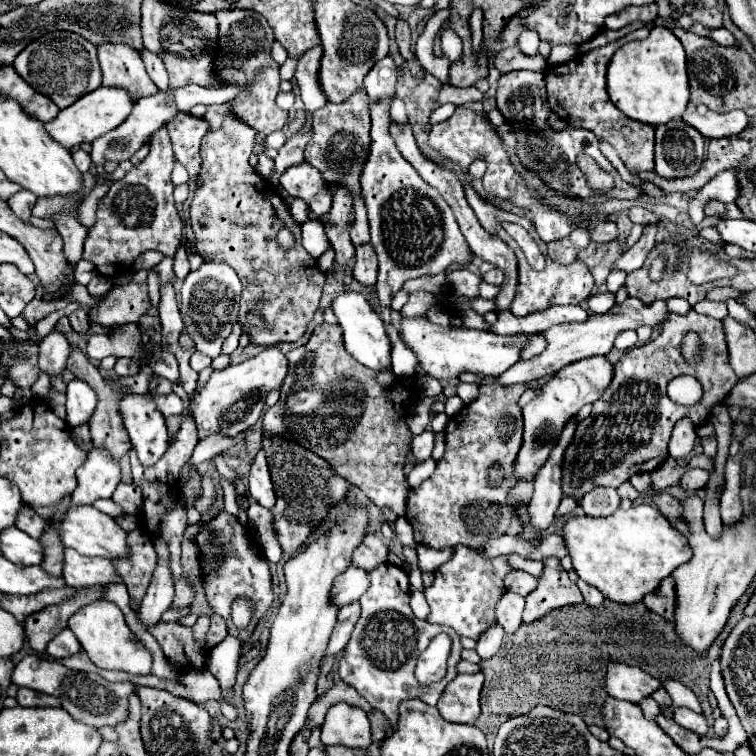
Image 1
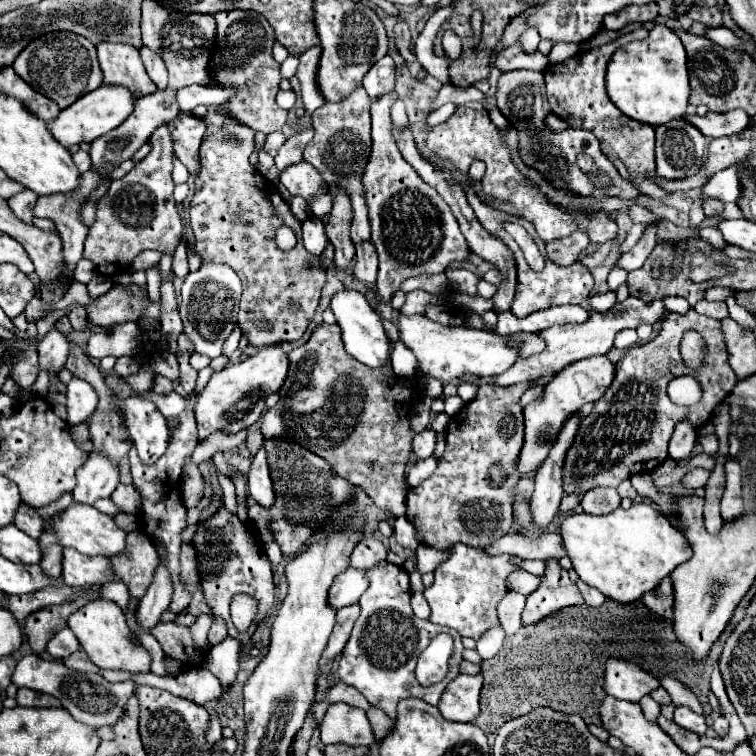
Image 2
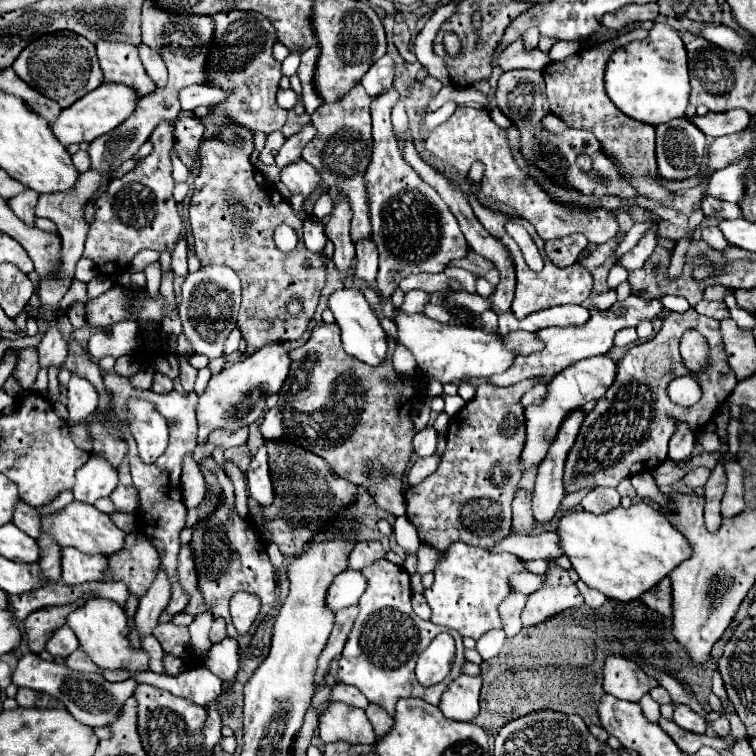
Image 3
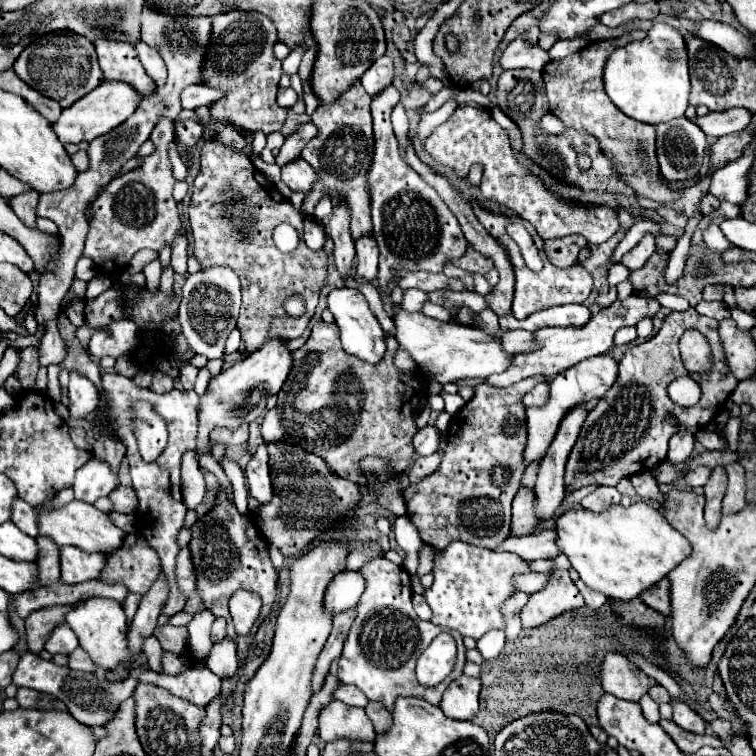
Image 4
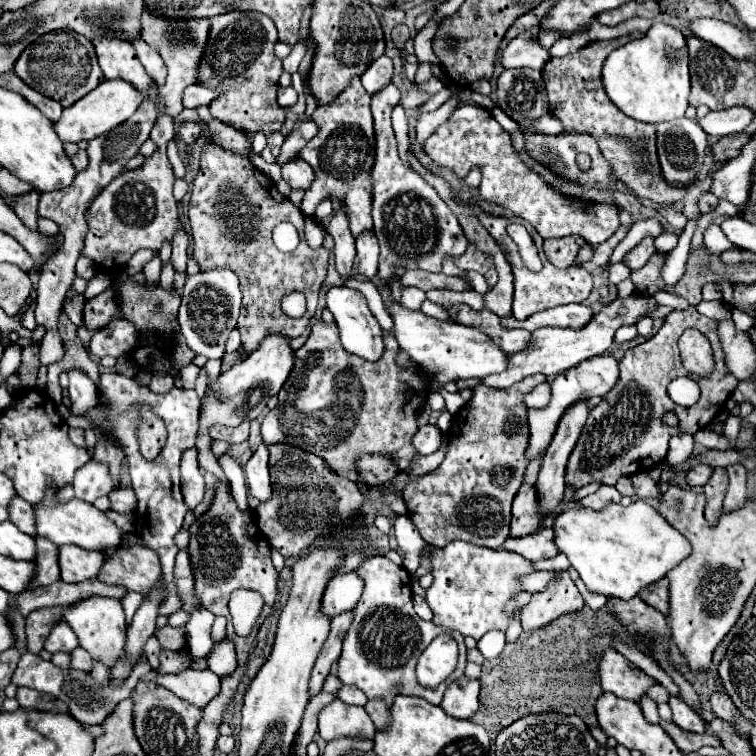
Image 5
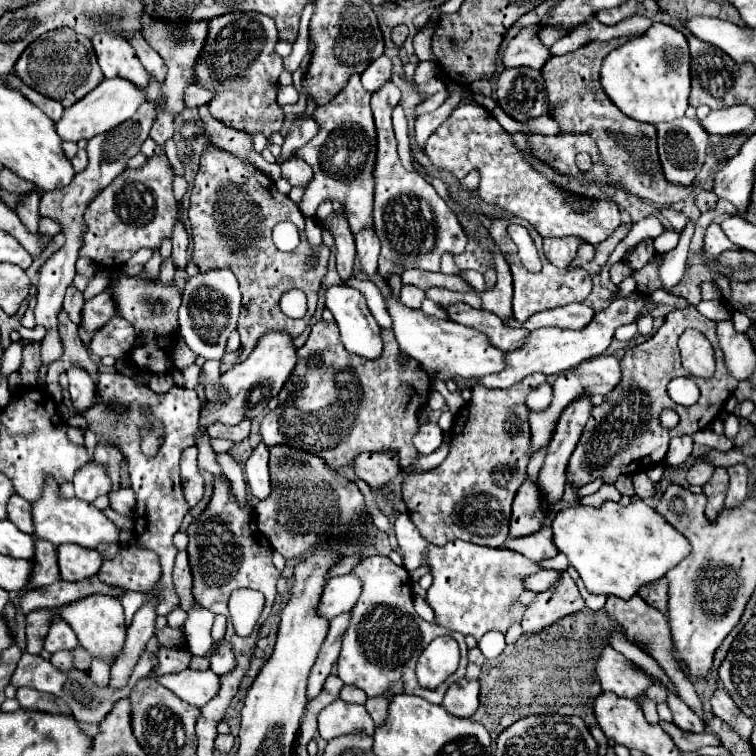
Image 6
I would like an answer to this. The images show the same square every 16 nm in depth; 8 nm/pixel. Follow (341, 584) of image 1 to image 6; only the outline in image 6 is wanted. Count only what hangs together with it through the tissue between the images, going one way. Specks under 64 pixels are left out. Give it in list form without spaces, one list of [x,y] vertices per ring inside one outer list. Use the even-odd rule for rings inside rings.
[[[352,572],[344,574],[344,576],[334,576],[328,580],[328,584],[322,592],[318,610],[322,616],[332,620],[334,616],[348,612],[360,598],[360,592],[362,592],[360,578],[354,576]]]

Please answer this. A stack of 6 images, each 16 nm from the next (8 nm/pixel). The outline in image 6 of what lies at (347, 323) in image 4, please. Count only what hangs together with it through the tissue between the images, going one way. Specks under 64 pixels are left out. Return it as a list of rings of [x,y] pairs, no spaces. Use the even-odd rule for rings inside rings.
[[[330,286],[326,290],[326,308],[334,314],[334,320],[340,328],[340,336],[342,336],[342,346],[358,356],[366,356],[366,360],[376,360],[380,358],[380,352],[384,348],[382,344],[382,328],[378,326],[378,322],[374,320],[374,316],[370,314],[368,306],[366,306],[366,298],[362,296],[362,292],[350,288],[350,286]]]

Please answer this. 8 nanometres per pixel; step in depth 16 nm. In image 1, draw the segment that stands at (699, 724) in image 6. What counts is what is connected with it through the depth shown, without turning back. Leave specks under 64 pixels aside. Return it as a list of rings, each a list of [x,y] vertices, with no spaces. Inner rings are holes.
[[[676,708],[674,710],[674,720],[676,724],[680,724],[682,728],[688,728],[696,734],[706,734],[708,732],[708,722],[704,718],[704,714],[698,714],[698,712],[692,712],[688,708]]]

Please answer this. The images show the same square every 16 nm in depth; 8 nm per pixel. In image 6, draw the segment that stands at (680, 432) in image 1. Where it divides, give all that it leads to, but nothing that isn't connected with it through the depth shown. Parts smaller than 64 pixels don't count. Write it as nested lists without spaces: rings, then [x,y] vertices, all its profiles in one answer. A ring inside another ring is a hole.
[[[676,436],[670,440],[670,450],[666,454],[666,464],[668,466],[680,466],[688,460],[692,454],[692,436]]]

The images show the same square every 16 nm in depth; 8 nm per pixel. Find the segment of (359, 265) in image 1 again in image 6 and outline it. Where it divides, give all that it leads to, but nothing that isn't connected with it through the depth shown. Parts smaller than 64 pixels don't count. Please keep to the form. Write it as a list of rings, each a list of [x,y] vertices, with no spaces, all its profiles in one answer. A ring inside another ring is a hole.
[[[366,228],[356,234],[356,250],[360,258],[360,272],[372,278],[378,270],[378,254],[380,254],[380,240],[374,228]]]

